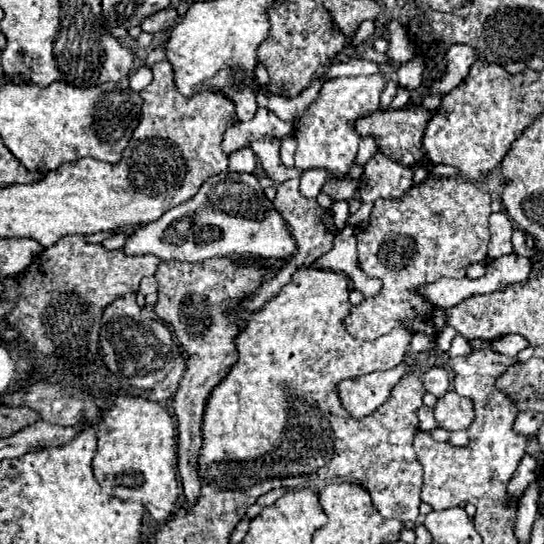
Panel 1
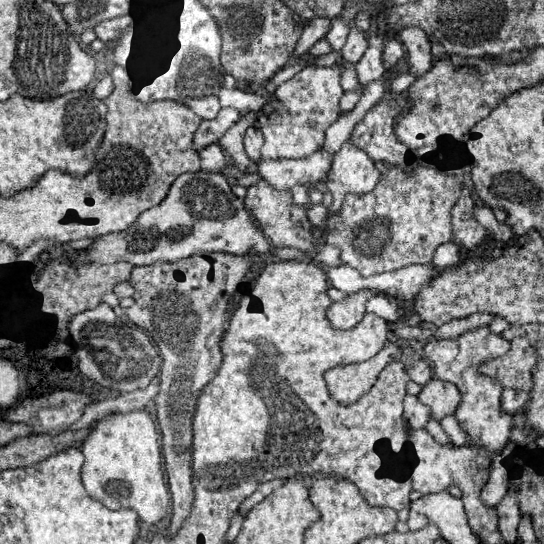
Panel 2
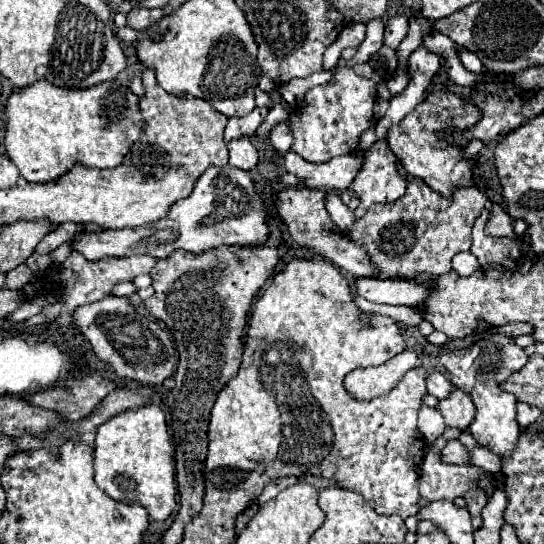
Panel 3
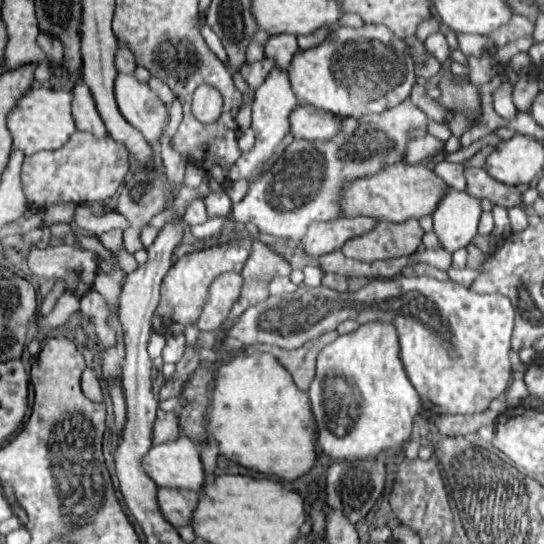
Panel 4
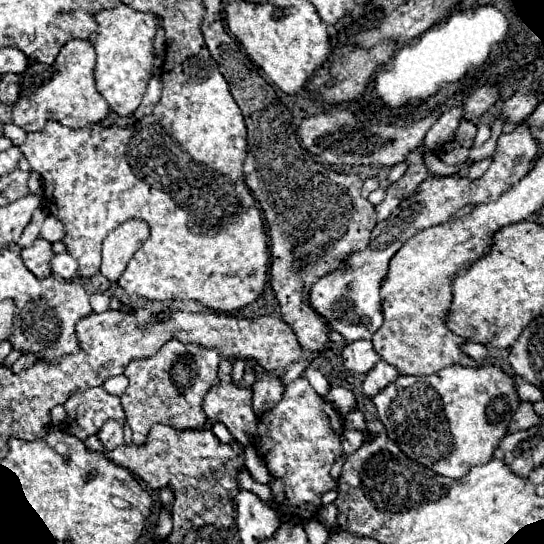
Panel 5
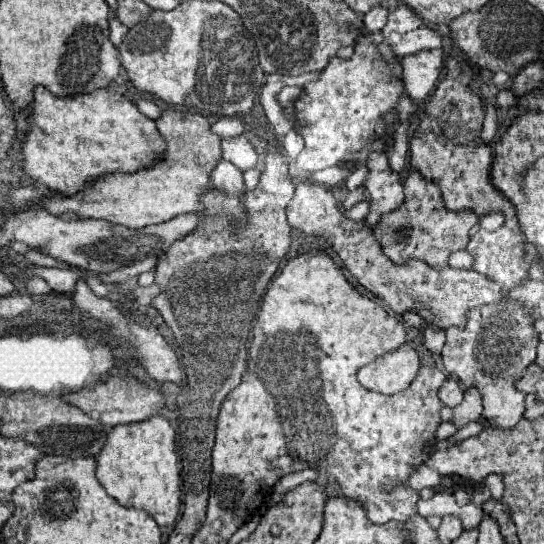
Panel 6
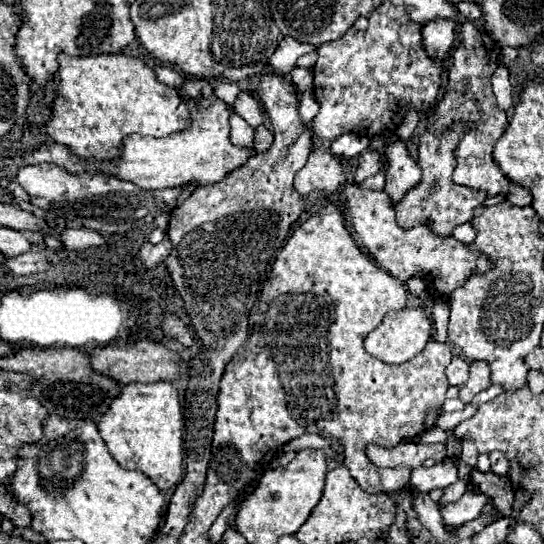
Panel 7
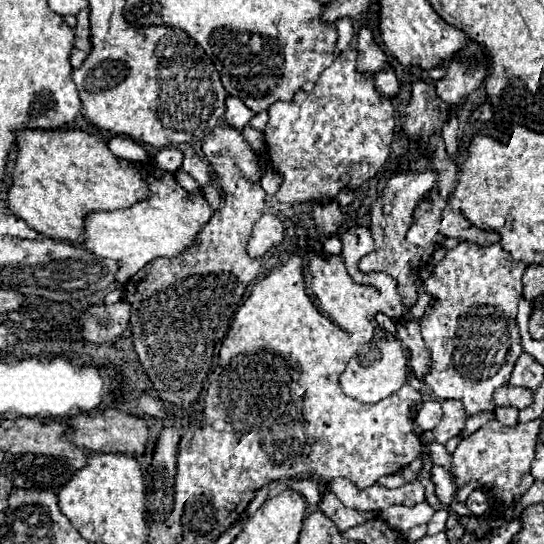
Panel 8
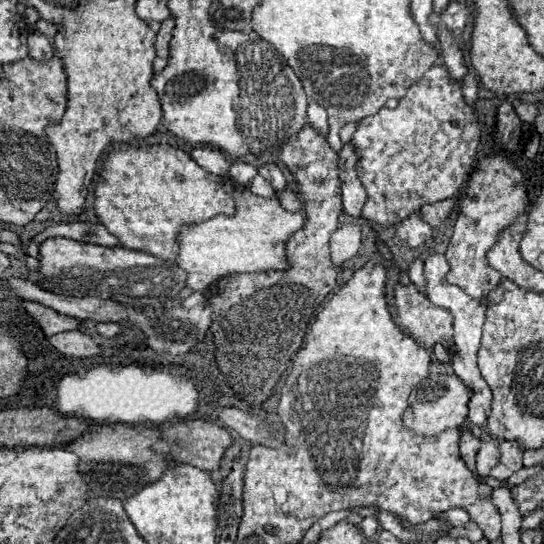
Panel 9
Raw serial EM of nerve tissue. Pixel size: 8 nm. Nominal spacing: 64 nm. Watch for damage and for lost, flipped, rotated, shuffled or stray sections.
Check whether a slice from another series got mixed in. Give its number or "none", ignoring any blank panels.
4

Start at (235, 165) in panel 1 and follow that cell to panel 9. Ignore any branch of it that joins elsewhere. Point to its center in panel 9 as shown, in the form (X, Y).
(277, 180)

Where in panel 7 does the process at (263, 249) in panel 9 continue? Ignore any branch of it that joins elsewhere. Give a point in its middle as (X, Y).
(202, 154)

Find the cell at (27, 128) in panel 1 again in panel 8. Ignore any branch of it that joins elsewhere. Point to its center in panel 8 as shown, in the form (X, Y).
(60, 176)

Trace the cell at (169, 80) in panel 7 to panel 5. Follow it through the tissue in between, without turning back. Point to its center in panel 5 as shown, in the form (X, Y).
(478, 352)

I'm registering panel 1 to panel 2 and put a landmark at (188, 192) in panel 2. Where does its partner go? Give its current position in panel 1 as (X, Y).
(221, 191)

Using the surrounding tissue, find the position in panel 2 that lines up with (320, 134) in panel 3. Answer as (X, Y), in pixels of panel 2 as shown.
(291, 132)

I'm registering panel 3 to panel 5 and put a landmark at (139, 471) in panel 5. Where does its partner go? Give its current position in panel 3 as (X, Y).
(491, 175)

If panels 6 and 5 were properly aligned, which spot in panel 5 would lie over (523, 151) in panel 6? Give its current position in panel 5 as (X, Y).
(125, 508)

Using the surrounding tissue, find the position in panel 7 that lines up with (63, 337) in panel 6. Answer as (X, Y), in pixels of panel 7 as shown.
(69, 294)

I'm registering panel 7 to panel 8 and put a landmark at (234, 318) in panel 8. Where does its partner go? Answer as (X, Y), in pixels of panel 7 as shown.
(279, 254)

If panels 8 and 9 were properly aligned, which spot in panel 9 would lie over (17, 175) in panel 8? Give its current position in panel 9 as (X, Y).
(97, 181)

